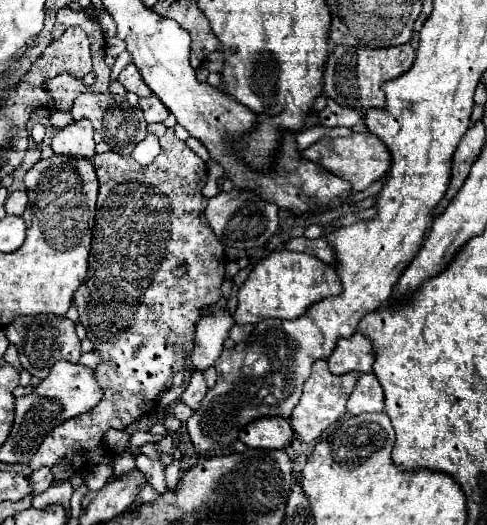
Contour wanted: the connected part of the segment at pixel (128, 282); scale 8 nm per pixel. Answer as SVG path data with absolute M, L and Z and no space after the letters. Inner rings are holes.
M168 128L164 136L159 138L161 146L161 152L156 156L154 162L142 166L142 164L136 164L136 160L132 156L120 156L116 152L104 152L104 154L96 154L92 158L92 164L94 164L94 170L96 170L96 176L98 176L98 184L100 184L100 192L98 192L98 202L96 202L96 224L94 224L94 234L92 234L92 250L90 250L90 270L88 270L88 276L86 280L82 282L82 286L74 292L74 306L78 308L78 314L80 314L80 322L82 326L86 328L86 336L88 340L94 344L94 352L102 358L100 366L94 368L96 372L96 380L100 384L100 388L104 390L104 396L102 400L88 412L88 414L80 414L68 422L62 422L60 426L56 426L56 430L52 430L52 434L48 434L48 438L44 438L40 450L32 456L32 462L30 462L30 468L32 470L38 470L42 466L48 466L52 468L54 464L58 464L60 460L66 460L70 465L73 466L75 471L84 470L91 466L112 462L113 452L107 448L103 442L104 434L110 430L110 428L116 428L116 430L124 430L126 426L130 426L136 418L140 418L142 414L148 414L150 410L154 410L156 406L156 400L160 396L160 392L168 390L172 386L172 376L174 372L180 372L184 370L184 364L186 364L186 356L188 356L188 350L192 350L192 338L194 338L194 326L200 318L200 310L206 308L206 306L212 306L216 304L220 298L222 298L222 292L220 292L220 286L224 282L224 246L220 246L216 242L216 234L212 234L212 230L206 228L206 224L202 222L202 212L204 212L204 206L206 206L206 198L202 196L202 188L208 180L208 170L206 170L206 164L200 156L196 156L190 148L187 147L184 141L178 139L174 133L173 128ZM180 264L186 264L188 266L188 274L184 278L174 278L172 276L172 270Z

